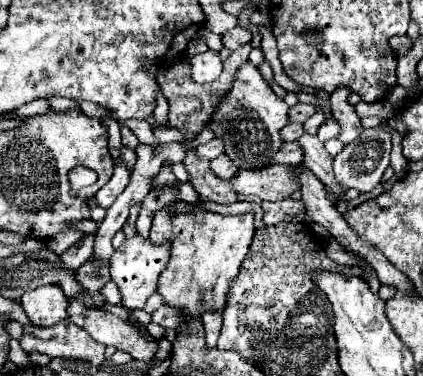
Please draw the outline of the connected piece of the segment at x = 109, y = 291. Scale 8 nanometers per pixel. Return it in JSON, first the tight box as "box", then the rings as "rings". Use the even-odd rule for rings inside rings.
{"box":[102,280,122,306],"rings":[[[110,280],[108,284],[104,284],[104,288],[102,288],[102,292],[104,292],[104,296],[106,296],[106,300],[110,302],[110,304],[118,304],[118,306],[122,306],[122,298],[120,298],[120,292],[118,292],[118,288],[116,288],[116,284]]]}

